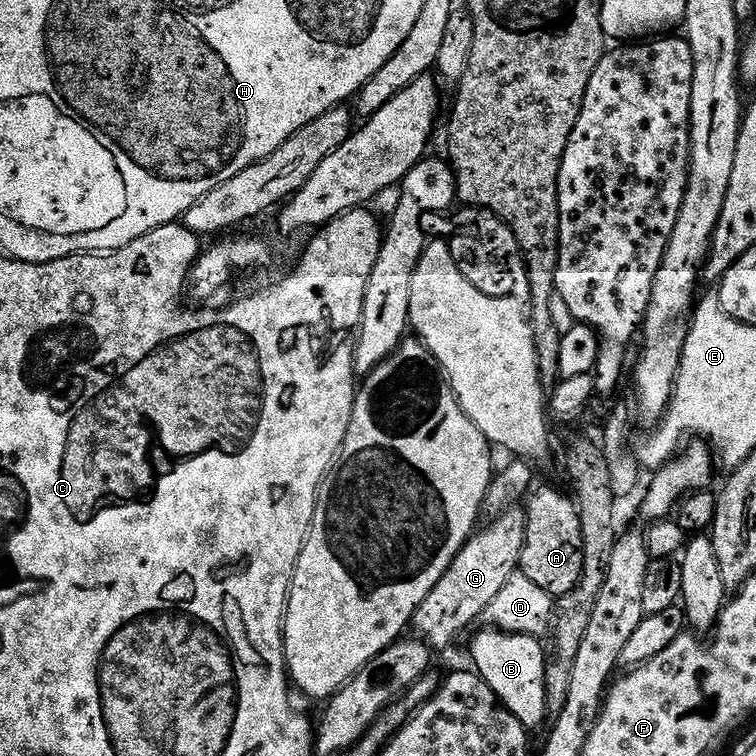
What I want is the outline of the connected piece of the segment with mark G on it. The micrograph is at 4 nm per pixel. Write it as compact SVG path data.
M509 506L499 514L491 517L492 521L483 528L477 527L472 535L465 540L463 546L456 551L454 558L446 566L446 570L442 570L442 574L438 578L438 582L434 582L434 586L430 586L430 590L426 594L426 598L422 598L420 605L414 610L410 624L422 637L429 649L444 648L467 624L474 620L479 621L486 610L486 606L491 599L498 594L498 590L502 589L506 578L514 571L517 571L520 562L520 551L524 545L524 514L523 507Z

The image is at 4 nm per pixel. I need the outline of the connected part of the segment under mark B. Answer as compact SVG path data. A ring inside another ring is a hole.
M485 627L472 640L474 671L494 690L496 697L522 722L525 729L533 730L543 722L548 712L542 674L543 643L535 635L500 631L499 628Z

